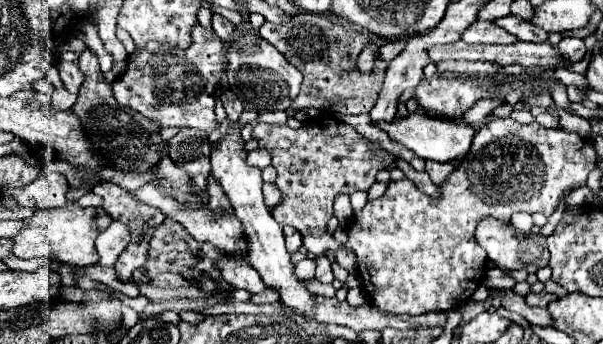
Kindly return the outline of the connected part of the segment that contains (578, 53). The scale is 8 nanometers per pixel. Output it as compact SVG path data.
M564 36L558 44L558 50L570 60L570 62L578 62L584 58L586 54L586 46L582 38L574 38L574 36Z

